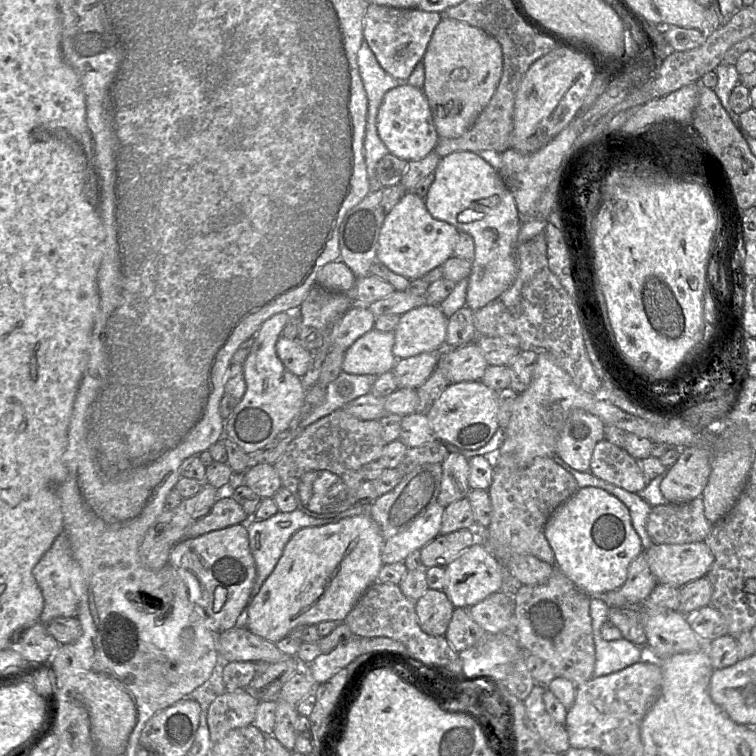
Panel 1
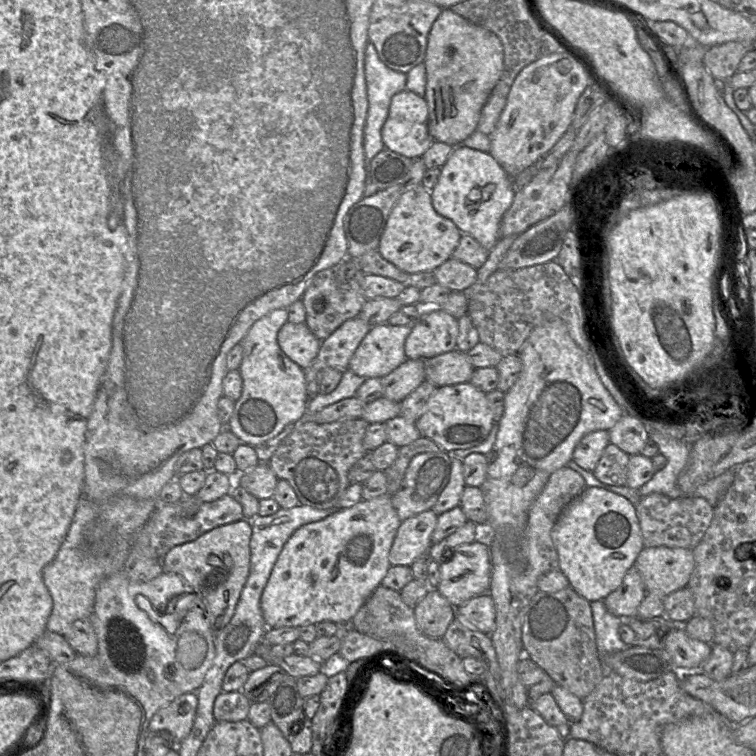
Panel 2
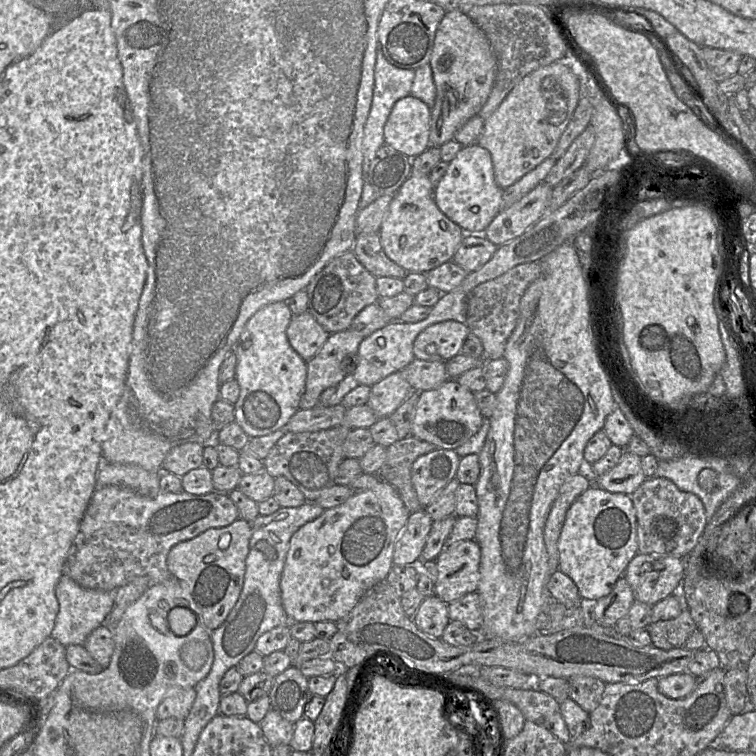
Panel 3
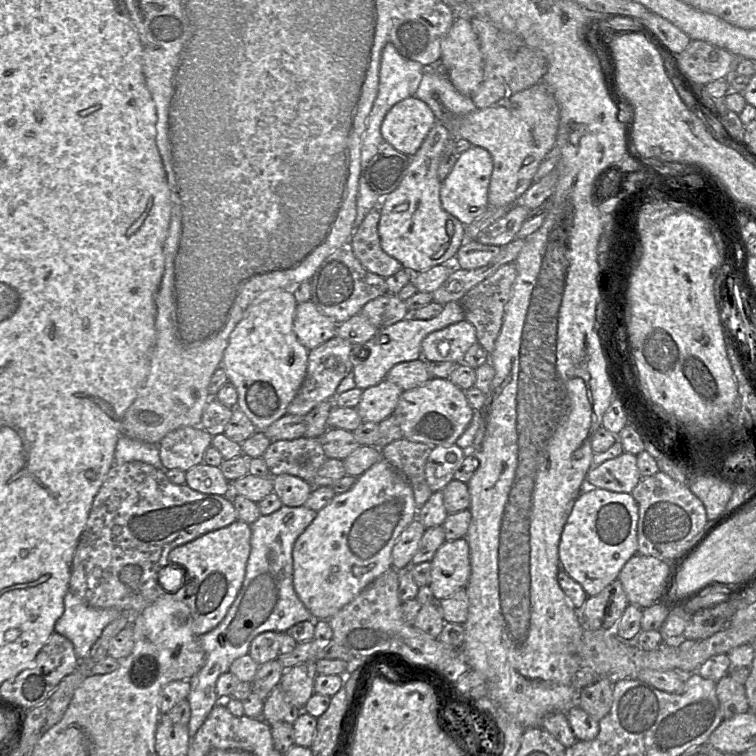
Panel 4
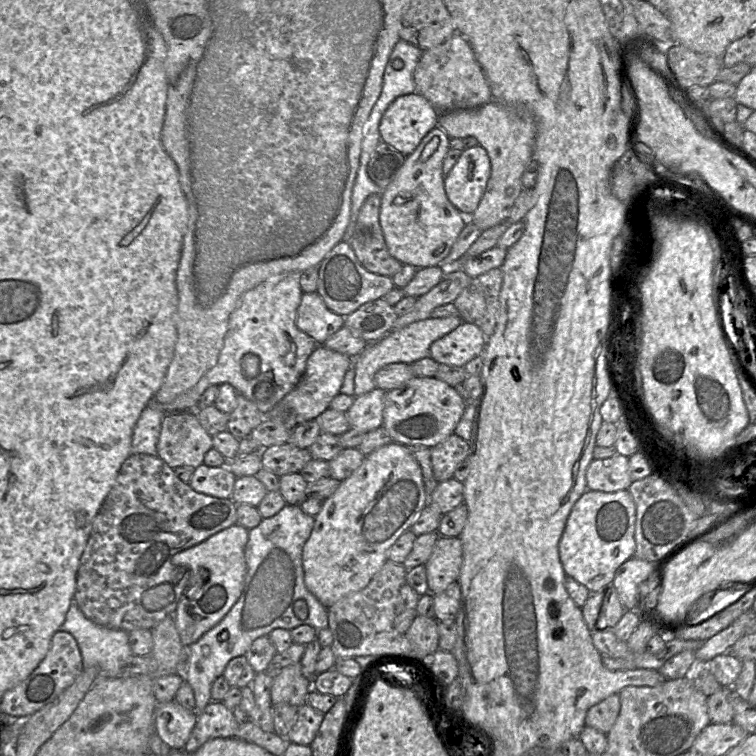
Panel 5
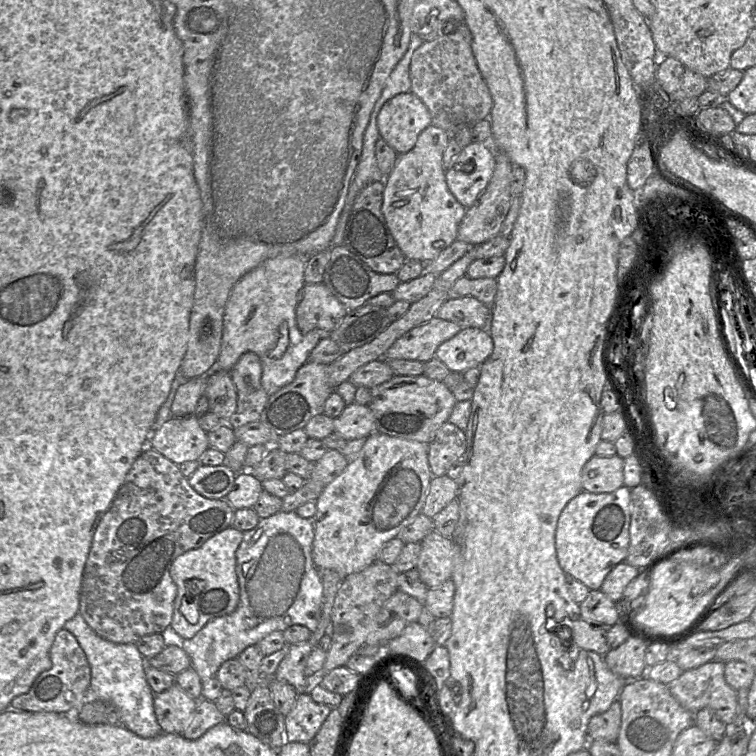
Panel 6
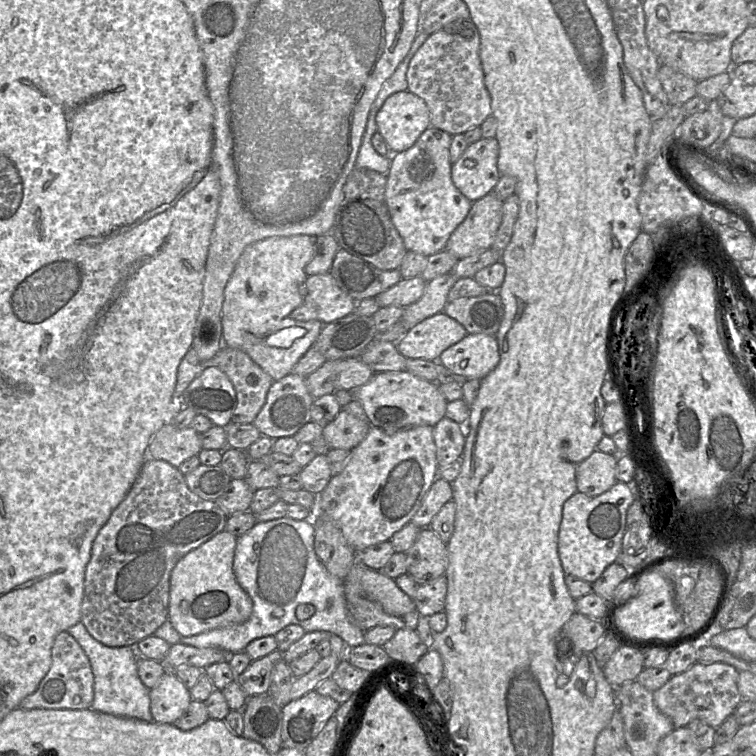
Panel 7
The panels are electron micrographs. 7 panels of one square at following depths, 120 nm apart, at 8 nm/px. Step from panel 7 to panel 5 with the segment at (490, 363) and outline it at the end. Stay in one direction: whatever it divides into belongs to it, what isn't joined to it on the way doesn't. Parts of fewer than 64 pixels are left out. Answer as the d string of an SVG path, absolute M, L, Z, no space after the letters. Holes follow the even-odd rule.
M467 322L435 340L429 348L429 357L437 363L464 367L471 359L482 356L487 338L482 330Z

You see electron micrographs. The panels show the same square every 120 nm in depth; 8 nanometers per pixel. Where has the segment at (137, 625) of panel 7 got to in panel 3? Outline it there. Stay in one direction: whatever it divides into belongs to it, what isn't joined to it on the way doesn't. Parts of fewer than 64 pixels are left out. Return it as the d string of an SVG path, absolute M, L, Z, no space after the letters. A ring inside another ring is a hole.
M100 487L95 489L81 520L68 555L66 573L81 587L91 590L117 590L140 576L148 578L151 586L159 584L172 577L167 567L167 555L171 547L209 528L228 526L239 516L239 510L228 493L212 491L195 495L182 490L179 493L160 492L156 497L149 498L126 487Z

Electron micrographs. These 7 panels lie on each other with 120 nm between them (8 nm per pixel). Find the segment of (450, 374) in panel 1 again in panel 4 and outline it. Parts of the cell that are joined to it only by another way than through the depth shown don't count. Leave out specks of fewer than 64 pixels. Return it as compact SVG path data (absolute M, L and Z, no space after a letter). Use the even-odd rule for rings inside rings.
M419 358L394 365L386 374L386 380L395 383L403 391L411 390L431 379L428 361Z

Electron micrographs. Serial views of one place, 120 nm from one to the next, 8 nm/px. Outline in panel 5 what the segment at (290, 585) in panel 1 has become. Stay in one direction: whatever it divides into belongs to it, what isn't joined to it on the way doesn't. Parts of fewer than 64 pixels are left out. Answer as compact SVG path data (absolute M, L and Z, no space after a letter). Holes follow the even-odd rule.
M392 441L365 456L362 464L323 501L314 517L312 532L302 550L307 589L329 608L346 595L365 588L388 560L390 547L416 522L428 501L421 468L409 448Z

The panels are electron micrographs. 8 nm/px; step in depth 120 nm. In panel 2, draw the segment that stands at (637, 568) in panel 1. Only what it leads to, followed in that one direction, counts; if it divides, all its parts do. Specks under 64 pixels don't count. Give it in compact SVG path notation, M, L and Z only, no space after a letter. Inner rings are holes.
M633 565L625 574L622 584L603 601L607 610L622 619L635 616L647 594L643 579Z

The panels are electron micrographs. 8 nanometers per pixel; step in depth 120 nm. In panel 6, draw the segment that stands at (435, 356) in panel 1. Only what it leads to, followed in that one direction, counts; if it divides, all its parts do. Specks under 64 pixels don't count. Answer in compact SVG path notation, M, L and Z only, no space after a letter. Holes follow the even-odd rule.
M355 402L344 407L341 414L334 419L334 433L346 441L367 438L375 431L375 417L369 405Z

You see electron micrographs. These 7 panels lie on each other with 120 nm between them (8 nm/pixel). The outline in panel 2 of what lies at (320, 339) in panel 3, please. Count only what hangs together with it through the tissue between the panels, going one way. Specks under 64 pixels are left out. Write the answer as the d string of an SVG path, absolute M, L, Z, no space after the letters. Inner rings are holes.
M286 322L278 331L277 341L285 355L306 370L319 353L321 340L306 323Z

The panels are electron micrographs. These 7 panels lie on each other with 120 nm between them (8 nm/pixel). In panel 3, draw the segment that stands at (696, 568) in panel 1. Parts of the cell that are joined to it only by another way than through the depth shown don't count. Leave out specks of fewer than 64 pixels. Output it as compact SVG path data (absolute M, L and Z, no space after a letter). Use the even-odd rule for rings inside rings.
M638 553L628 564L623 577L629 583L635 601L655 605L666 597L678 593L685 574L685 558Z

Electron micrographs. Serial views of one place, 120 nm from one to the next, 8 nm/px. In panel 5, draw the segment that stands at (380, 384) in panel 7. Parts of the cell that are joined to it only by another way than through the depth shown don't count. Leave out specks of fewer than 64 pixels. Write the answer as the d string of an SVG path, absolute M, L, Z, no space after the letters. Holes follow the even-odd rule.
M413 376L401 387L385 392L382 426L396 443L432 448L454 433L465 407L455 388L444 381Z

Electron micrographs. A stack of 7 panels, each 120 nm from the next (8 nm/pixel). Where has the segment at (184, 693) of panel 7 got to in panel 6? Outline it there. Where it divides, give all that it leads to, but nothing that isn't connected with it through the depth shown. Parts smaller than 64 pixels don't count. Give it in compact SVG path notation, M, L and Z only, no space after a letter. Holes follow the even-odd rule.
M178 684L154 695L154 712L163 733L181 734L188 727L197 700L191 698Z

